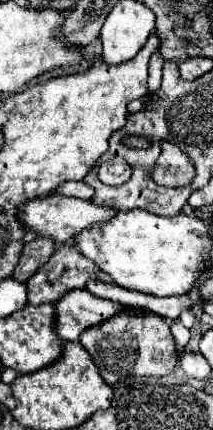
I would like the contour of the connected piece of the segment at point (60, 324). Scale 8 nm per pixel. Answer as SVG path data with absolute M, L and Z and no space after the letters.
M87 289L65 293L55 305L55 333L63 341L79 341L79 335L93 323L103 323L119 313L123 305L91 295Z

